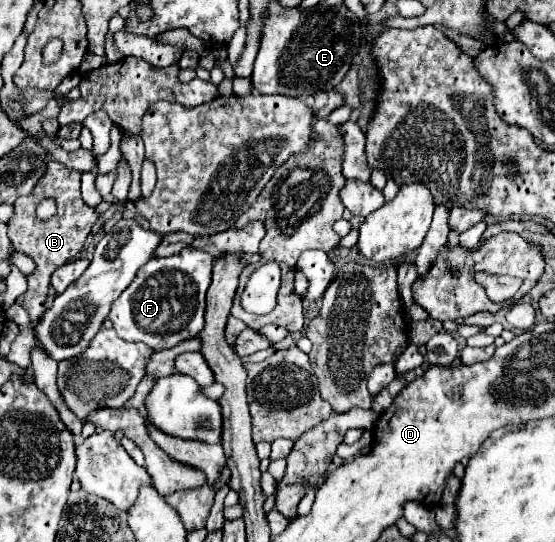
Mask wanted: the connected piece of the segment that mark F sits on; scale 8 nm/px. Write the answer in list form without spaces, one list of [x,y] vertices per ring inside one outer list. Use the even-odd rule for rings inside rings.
[[[183,248],[171,258],[153,258],[143,264],[109,312],[109,320],[119,338],[127,342],[145,342],[151,348],[173,348],[197,336],[203,328],[205,292],[211,284],[211,270],[213,256],[193,248]]]

